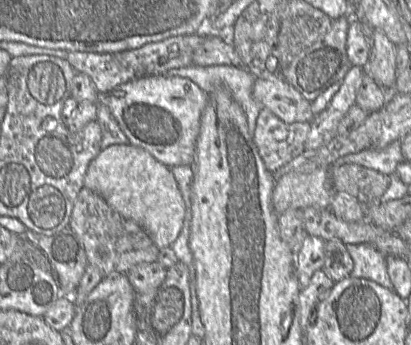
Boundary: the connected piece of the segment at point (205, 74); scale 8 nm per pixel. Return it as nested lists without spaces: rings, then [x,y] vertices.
[[[229,65],[194,66],[168,71],[162,76],[177,76],[196,84],[207,95],[218,89],[225,89],[242,108],[248,133],[253,137],[257,116],[262,109],[252,96],[255,77],[243,66]]]

